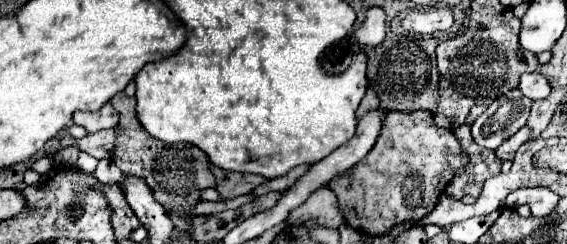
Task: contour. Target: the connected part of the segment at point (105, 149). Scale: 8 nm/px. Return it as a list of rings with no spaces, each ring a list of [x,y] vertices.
[[[112,128],[112,130],[102,130],[102,132],[96,132],[96,134],[88,134],[86,138],[82,140],[76,140],[72,136],[64,136],[62,144],[58,148],[50,148],[48,150],[48,156],[52,156],[54,152],[58,152],[60,148],[66,148],[70,144],[76,144],[80,150],[88,152],[90,156],[94,158],[110,158],[110,152],[112,152],[112,144],[114,140],[118,138],[118,128]]]

